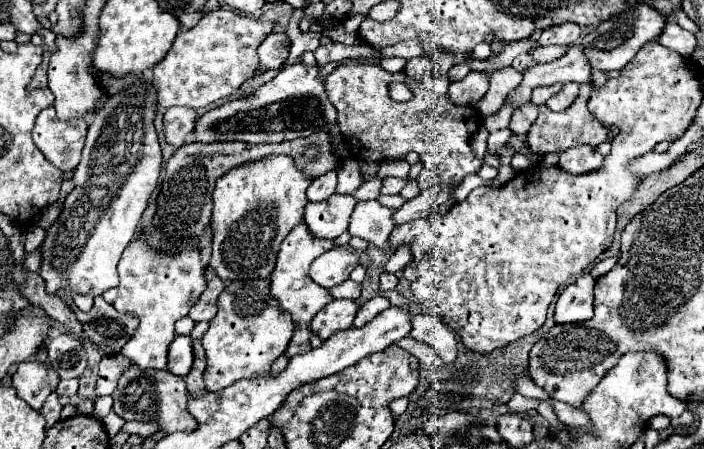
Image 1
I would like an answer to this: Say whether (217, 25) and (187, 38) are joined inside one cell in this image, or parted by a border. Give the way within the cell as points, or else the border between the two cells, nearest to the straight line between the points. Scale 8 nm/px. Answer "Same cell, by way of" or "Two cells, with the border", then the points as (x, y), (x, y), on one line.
Same cell, by way of (202, 33)

